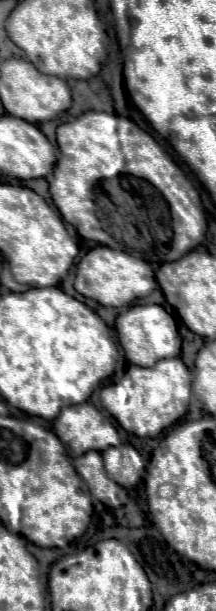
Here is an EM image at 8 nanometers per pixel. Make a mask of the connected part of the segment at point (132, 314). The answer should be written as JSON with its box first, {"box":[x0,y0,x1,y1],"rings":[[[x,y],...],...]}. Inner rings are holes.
{"box":[115,305,181,367],"rings":[[[133,305],[125,313],[121,313],[115,321],[115,331],[119,335],[119,343],[125,349],[125,357],[133,365],[153,367],[159,359],[179,357],[181,353],[181,337],[177,333],[175,319],[161,305]]]}

